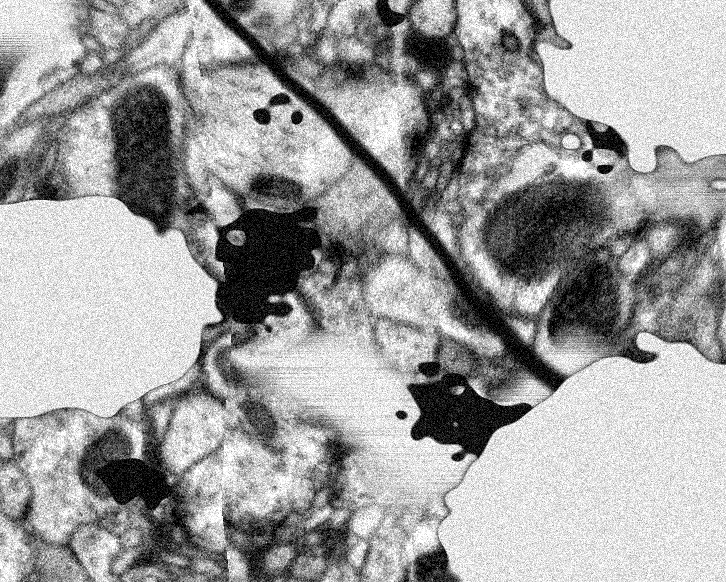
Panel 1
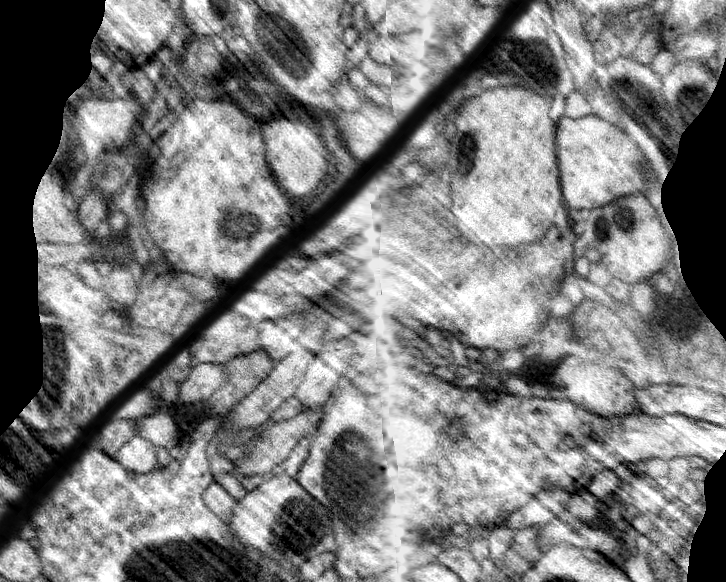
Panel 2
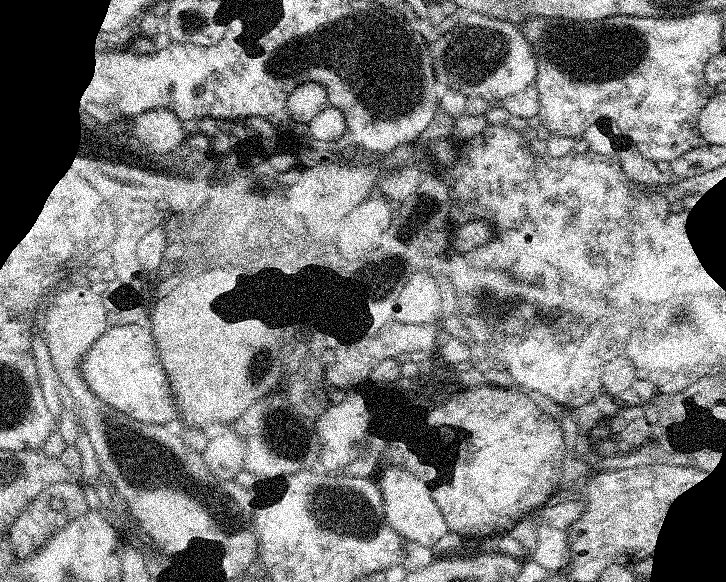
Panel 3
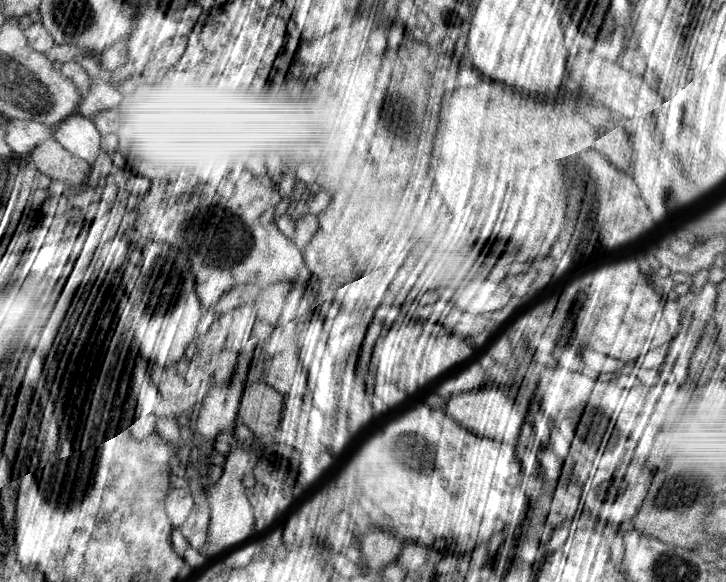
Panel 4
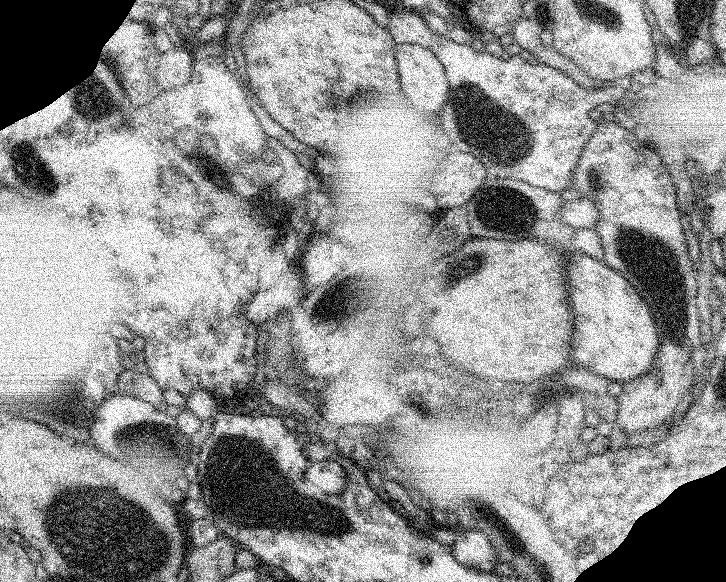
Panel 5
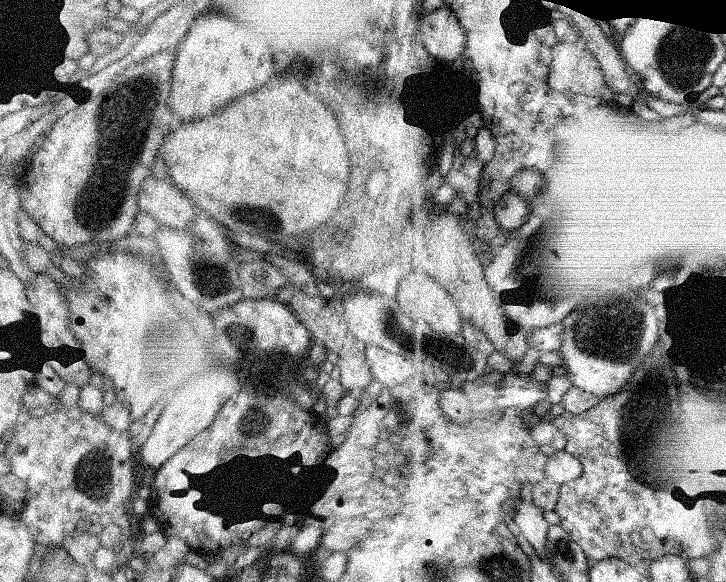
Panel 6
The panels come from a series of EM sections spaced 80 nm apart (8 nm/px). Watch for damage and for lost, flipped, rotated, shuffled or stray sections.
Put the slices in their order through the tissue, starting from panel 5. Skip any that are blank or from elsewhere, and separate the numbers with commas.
5, 3, 6, 1, 2, 4

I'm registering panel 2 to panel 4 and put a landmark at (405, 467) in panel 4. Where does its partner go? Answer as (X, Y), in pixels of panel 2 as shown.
(211, 238)

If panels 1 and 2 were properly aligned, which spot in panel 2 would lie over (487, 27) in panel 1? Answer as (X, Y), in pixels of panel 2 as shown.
(566, 431)

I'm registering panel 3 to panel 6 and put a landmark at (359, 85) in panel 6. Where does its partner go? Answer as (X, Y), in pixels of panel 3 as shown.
(181, 243)

